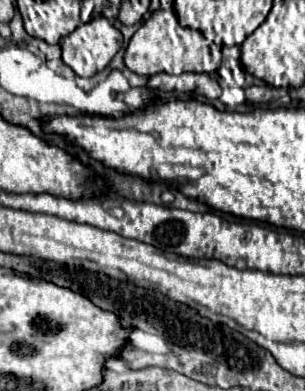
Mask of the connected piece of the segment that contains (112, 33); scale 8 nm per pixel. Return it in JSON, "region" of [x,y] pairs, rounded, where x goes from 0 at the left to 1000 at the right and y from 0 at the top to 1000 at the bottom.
{"region":[[[311,43],[207,95],[207,156],[259,192],[305,197],[338,182],[403,120],[403,90],[344,43]]]}

